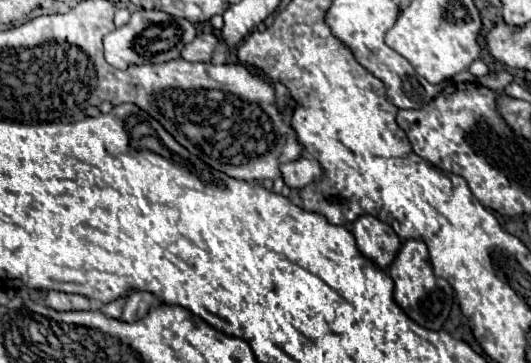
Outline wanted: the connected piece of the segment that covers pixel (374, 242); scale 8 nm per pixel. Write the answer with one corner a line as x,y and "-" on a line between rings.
368,214
360,216
352,224
352,232
356,236
356,244
360,252
382,270
390,266
390,262
396,258
396,252
400,250
402,244
396,232
388,224

